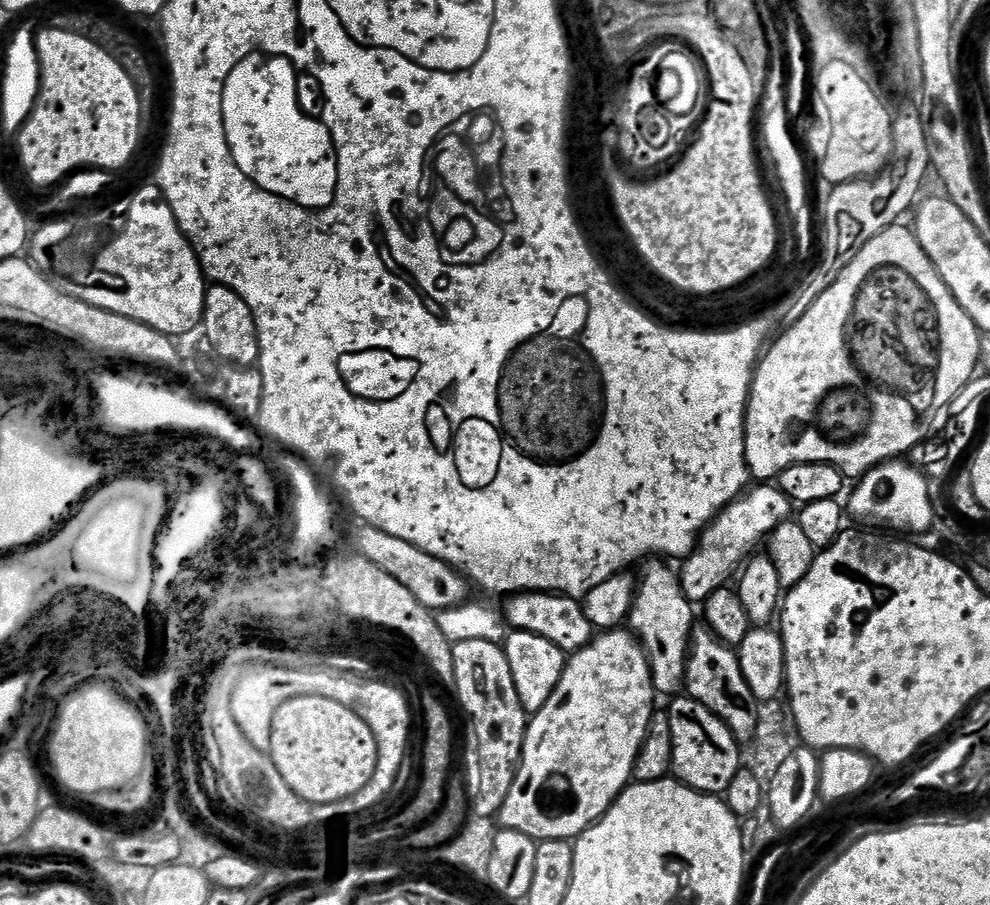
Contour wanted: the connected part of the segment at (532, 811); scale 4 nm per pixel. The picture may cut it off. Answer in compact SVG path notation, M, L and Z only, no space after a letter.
M601 631L586 647L571 653L562 678L558 678L558 686L554 686L554 694L529 719L520 768L514 786L510 786L510 794L506 794L506 802L502 802L499 827L518 830L537 842L575 841L590 825L601 820L632 780L638 750L652 721L652 699L657 696L652 687L652 666L644 647L631 631Z

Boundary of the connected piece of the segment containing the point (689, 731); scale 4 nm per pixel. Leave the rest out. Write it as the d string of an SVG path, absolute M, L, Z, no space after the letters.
M680 694L671 704L672 708L667 709L667 714L670 718L670 738L674 738L672 772L675 779L696 792L723 794L726 786L730 786L734 779L734 774L741 770L742 746L734 738L726 722L722 722L718 714L710 714L710 710L706 710L706 706L702 706L702 702L694 697Z

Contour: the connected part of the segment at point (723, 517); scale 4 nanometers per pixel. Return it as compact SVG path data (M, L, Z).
M760 482L749 487L744 495L726 505L708 523L696 541L696 549L683 557L678 575L685 598L694 606L703 605L710 594L729 587L746 561L765 543L779 524L789 523L794 505L778 486Z

